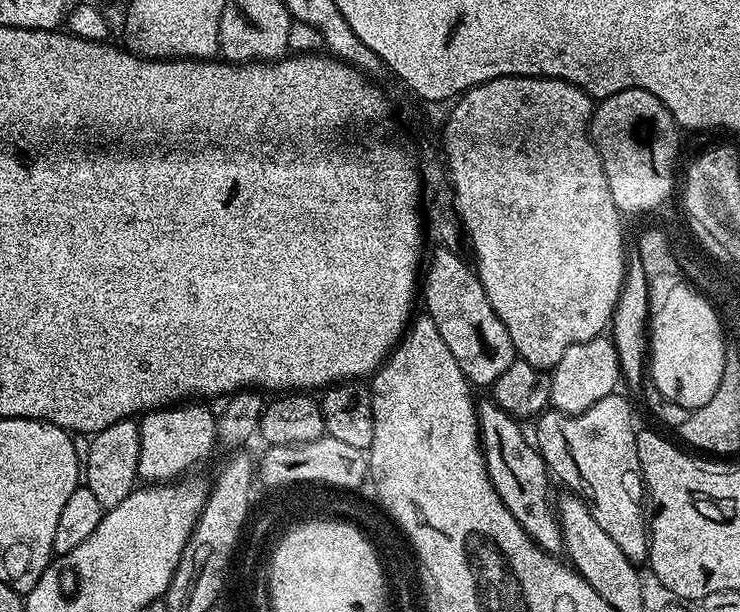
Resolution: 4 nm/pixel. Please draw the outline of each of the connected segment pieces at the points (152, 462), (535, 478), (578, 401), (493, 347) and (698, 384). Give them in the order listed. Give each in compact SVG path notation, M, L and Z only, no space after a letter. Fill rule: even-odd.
M181 402L175 406L157 408L154 412L143 413L140 425L140 449L138 450L138 477L144 482L172 482L184 478L195 464L200 464L212 452L213 444L217 441L217 417L204 402Z
M494 402L481 403L478 408L480 421L480 442L484 450L484 461L490 482L502 498L506 510L526 530L528 537L544 552L559 553L564 546L560 533L560 521L554 511L553 497L548 497L550 469L544 463L535 443L524 437L521 421L506 414Z
M604 334L570 346L570 350L566 350L555 368L551 369L550 375L549 405L565 416L577 416L590 410L594 402L602 402L602 398L613 395L617 391L616 383L619 385L622 380L615 346Z
M436 246L431 252L422 268L422 304L424 300L425 306L428 307L425 308L427 315L434 318L438 334L442 334L442 342L446 342L450 354L454 354L454 362L458 362L468 383L473 386L490 386L496 381L498 374L504 373L506 366L510 366L518 358L514 342L510 342L510 334L502 318L498 318L494 306L490 306L490 298L486 298L486 290L482 290L482 282L477 278L473 265L469 261L467 264L459 256L459 251L451 248Z
M687 279L656 284L656 290L665 288L668 296L664 296L664 304L648 307L650 377L670 402L689 409L701 408L710 402L720 376L721 347L716 320L703 300L692 295Z

